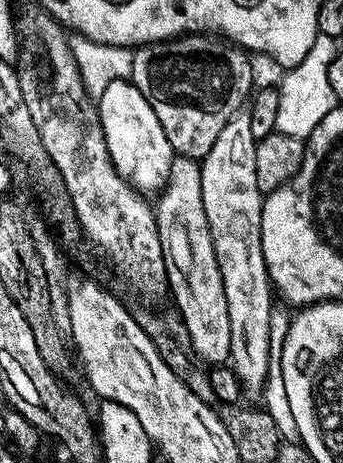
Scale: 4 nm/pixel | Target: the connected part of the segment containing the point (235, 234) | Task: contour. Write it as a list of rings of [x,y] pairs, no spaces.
[[[242,108],[231,116],[229,123],[221,127],[221,135],[217,135],[217,143],[209,147],[209,155],[201,158],[199,170],[201,171],[201,199],[205,203],[205,219],[209,219],[209,231],[213,235],[213,251],[217,255],[217,267],[221,269],[221,283],[225,287],[225,299],[229,303],[229,339],[231,340],[231,356],[229,365],[235,368],[235,377],[251,393],[259,393],[263,389],[263,384],[267,381],[267,368],[273,365],[273,349],[271,353],[271,297],[273,298],[273,286],[271,277],[267,273],[265,255],[261,251],[261,211],[263,210],[263,199],[265,194],[257,187],[257,159],[255,142],[257,138],[253,135],[247,109]]]

